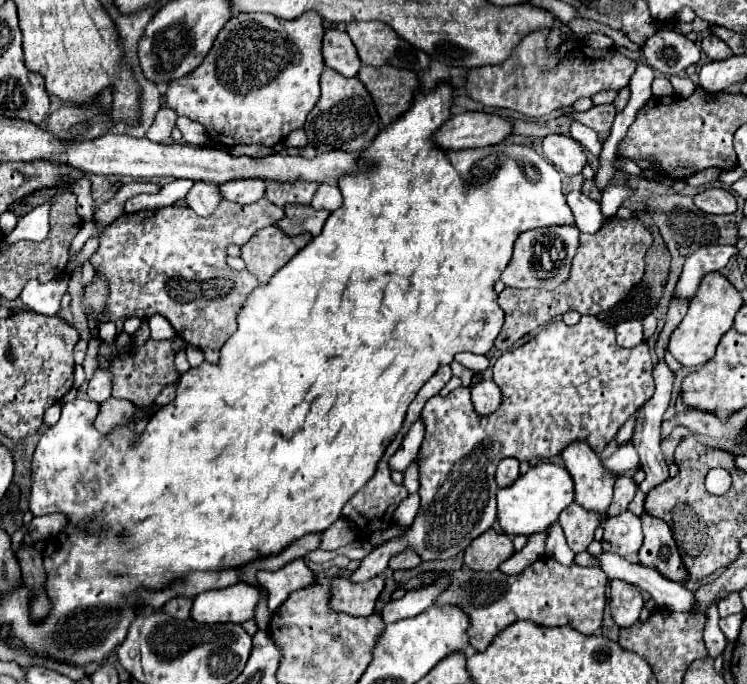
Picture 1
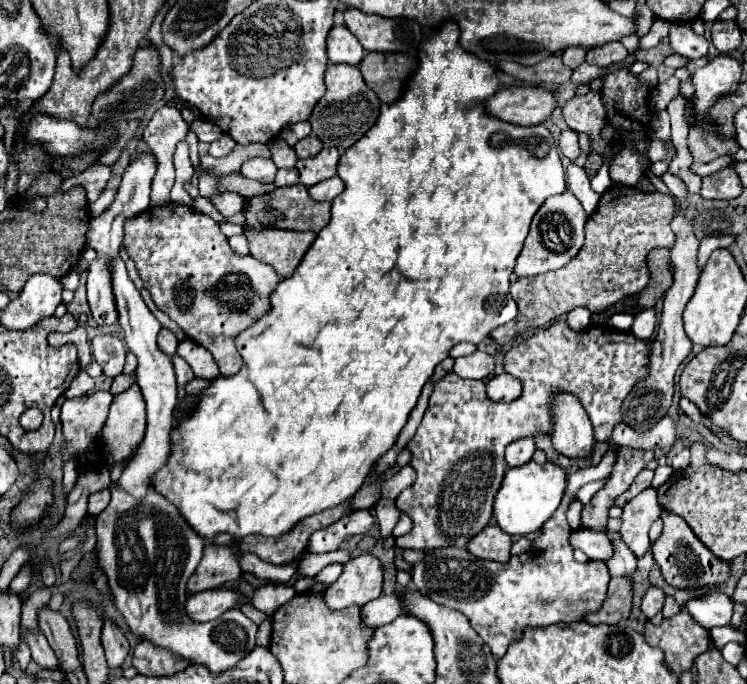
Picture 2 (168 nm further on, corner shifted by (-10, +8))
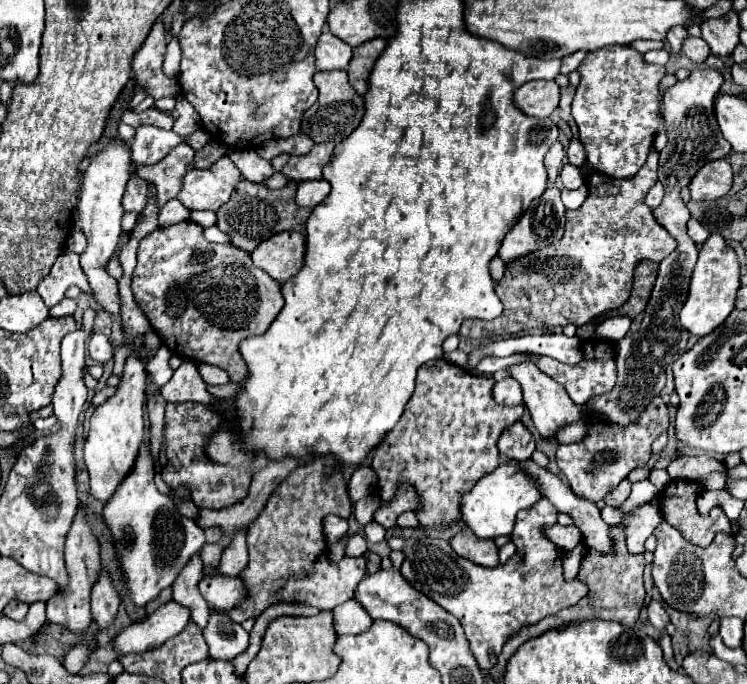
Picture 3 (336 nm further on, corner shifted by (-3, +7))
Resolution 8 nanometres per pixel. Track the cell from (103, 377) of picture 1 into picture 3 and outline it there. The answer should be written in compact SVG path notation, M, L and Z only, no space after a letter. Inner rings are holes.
M93 333L91 335L87 351L89 351L89 357L95 359L95 361L99 361L99 363L105 363L105 361L113 359L111 341L107 339L107 335L101 335L101 333Z

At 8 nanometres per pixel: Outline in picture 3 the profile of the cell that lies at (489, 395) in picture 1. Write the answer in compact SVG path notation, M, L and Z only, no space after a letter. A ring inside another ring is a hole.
M505 377L495 383L493 387L493 399L499 405L521 405L523 395L521 395L521 385L513 377Z

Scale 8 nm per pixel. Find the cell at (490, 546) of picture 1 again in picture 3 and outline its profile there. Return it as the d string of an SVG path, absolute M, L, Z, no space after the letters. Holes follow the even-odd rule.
M463 527L453 539L451 547L457 555L463 559L469 559L471 563L483 565L483 567L497 567L499 557L497 557L497 545L493 539L479 539L471 533L471 529Z

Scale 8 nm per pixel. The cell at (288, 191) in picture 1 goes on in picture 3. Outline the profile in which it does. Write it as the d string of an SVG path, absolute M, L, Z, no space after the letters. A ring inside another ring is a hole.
M331 143L313 145L313 149L307 155L291 157L289 163L283 169L283 175L287 175L293 181L319 179L323 167L329 163L331 155L333 155L333 145Z

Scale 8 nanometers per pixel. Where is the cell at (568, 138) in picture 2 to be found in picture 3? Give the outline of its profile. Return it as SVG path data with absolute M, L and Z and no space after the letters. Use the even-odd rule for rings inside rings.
M557 141L555 145L551 145L551 149L547 151L545 155L545 169L547 169L547 175L549 175L549 185L555 185L555 179L559 175L559 169L561 169L561 161L565 157L565 149L563 145Z

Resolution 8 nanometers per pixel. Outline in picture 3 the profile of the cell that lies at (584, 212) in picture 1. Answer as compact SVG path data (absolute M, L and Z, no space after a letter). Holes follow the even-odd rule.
M569 163L563 165L559 177L561 177L563 187L567 187L567 189L579 189L585 183L583 177L581 177L581 171L575 165L569 165Z

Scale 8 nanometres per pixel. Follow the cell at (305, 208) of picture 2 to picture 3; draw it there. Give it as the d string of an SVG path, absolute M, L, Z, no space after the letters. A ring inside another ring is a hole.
M247 179L239 181L231 199L217 209L217 227L229 235L231 245L251 253L261 241L273 237L281 231L305 233L305 223L311 215L309 207L299 207L295 203L297 183L289 183L283 189L269 189L261 183L251 183Z

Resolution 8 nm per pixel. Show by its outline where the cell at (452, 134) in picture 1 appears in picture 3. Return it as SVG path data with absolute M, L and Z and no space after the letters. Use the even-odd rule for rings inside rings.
M531 81L515 91L515 105L533 117L549 117L559 107L559 85L555 81Z

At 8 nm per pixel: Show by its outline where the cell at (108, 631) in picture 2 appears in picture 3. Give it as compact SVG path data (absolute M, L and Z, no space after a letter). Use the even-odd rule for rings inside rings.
M101 567L99 579L91 589L91 613L93 613L93 619L97 621L101 631L113 623L119 603L121 601L119 601L119 595L111 583L109 571L105 567Z

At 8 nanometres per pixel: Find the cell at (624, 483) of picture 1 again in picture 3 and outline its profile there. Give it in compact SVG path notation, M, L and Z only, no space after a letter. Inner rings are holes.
M625 479L625 481L621 481L611 493L607 493L605 503L611 505L611 507L619 507L619 505L629 497L629 493L631 493L631 483Z

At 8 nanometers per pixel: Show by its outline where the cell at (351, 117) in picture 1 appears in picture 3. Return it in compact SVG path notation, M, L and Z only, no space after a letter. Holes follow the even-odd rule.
M337 69L337 71L317 71L313 81L315 81L315 85L319 89L319 99L317 99L317 103L309 111L305 111L301 129L315 143L323 143L323 141L341 143L345 137L349 137L353 133L353 129L357 129L357 125L363 119L363 113L365 113L363 97L359 93L355 93L355 89L349 85L347 71L343 71L343 69Z

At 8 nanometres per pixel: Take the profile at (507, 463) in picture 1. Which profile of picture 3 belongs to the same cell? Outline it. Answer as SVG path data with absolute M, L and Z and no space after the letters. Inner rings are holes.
M515 421L499 437L499 453L509 461L525 461L535 451L535 439L521 421Z

